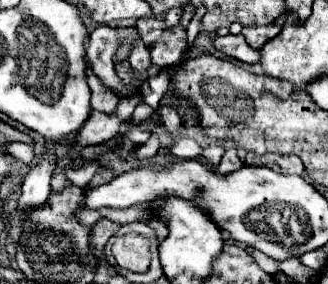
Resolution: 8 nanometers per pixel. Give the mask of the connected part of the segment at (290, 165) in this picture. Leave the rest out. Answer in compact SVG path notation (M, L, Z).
M264 155L260 157L260 165L266 165L272 171L288 173L288 175L302 175L304 165L296 155Z

